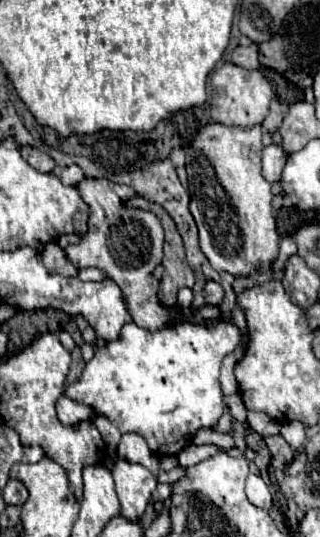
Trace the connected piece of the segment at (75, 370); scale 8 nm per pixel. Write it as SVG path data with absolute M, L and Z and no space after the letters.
M76 347L72 351L72 365L70 365L70 375L68 375L66 383L70 385L70 383L78 381L80 375L82 375L82 369L84 369L84 361L82 361L82 355L80 355L80 347Z

